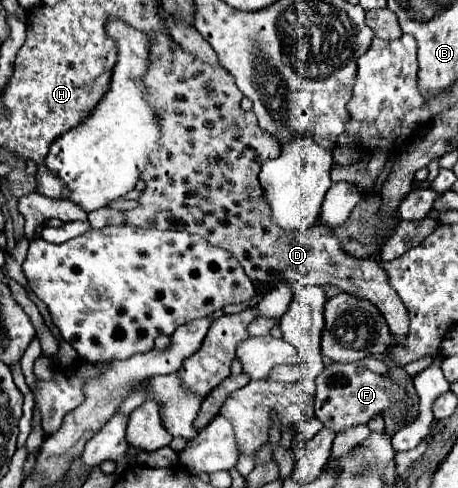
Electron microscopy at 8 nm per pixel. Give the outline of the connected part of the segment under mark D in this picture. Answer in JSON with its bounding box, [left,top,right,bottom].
[123,30,409,346]

